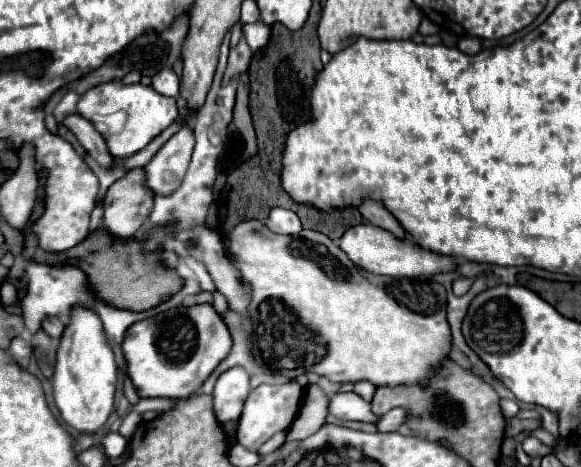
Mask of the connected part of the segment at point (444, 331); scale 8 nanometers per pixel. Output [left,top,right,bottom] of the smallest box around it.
[230,220,452,388]

